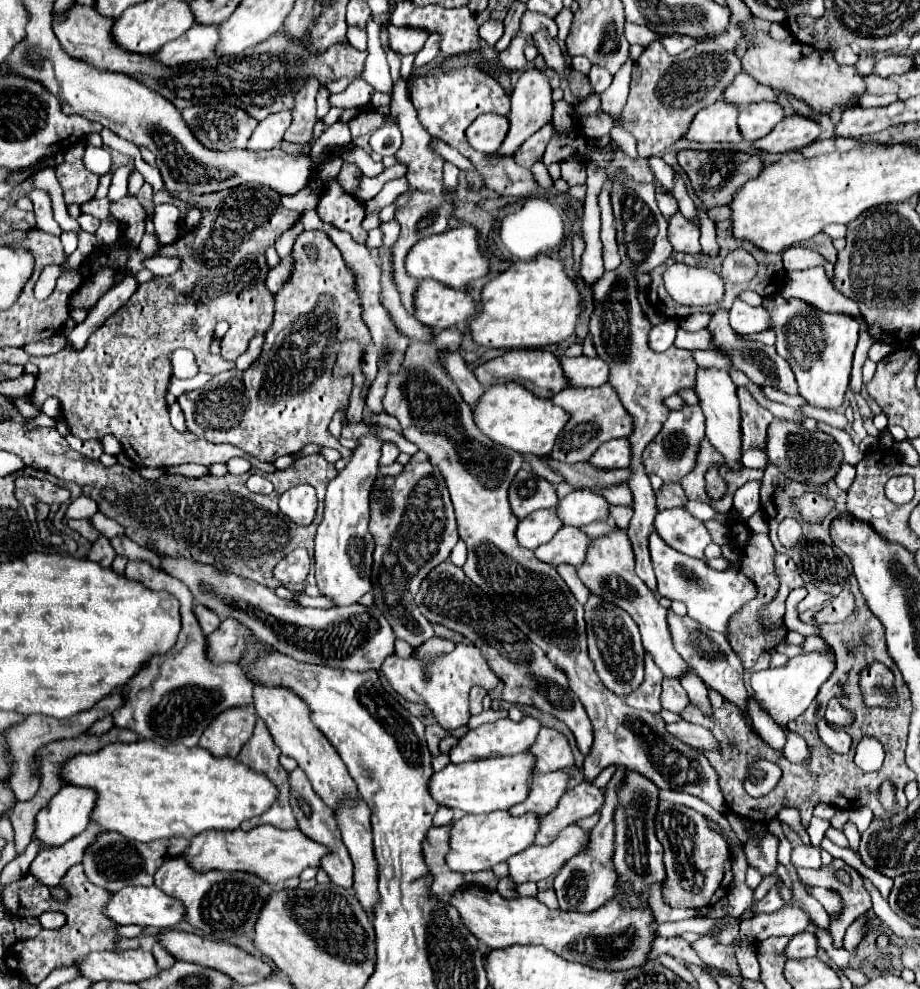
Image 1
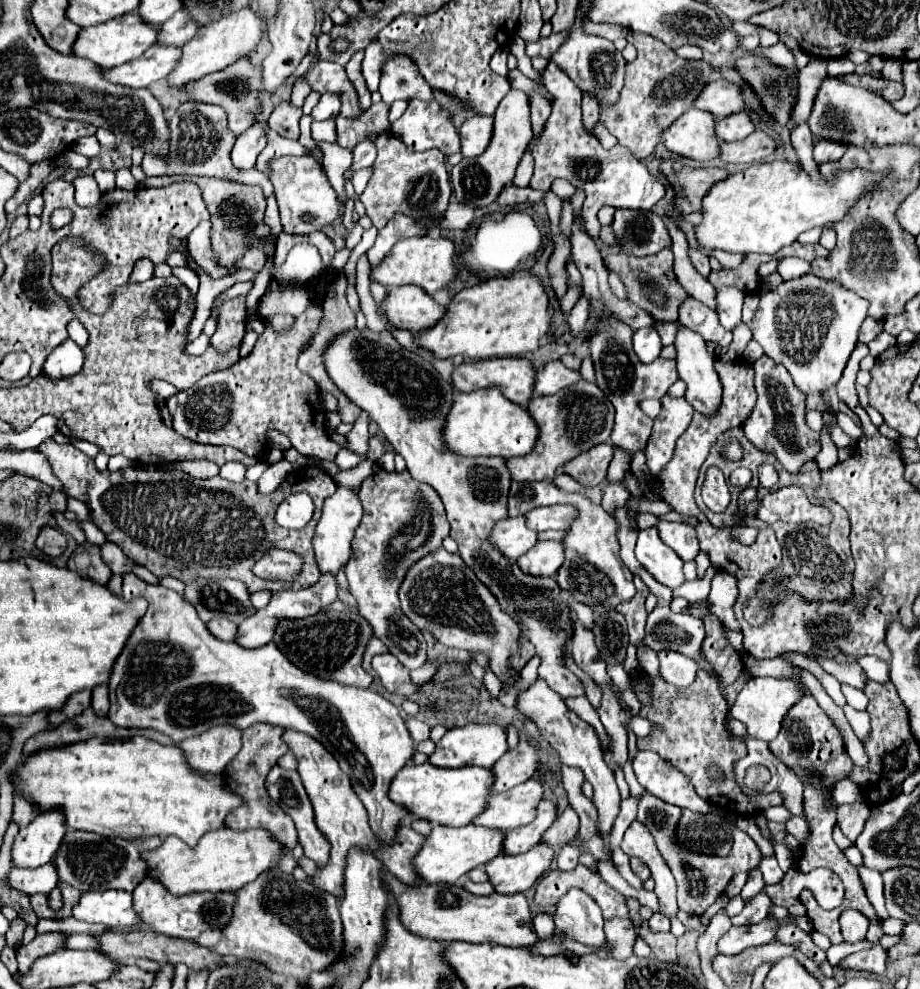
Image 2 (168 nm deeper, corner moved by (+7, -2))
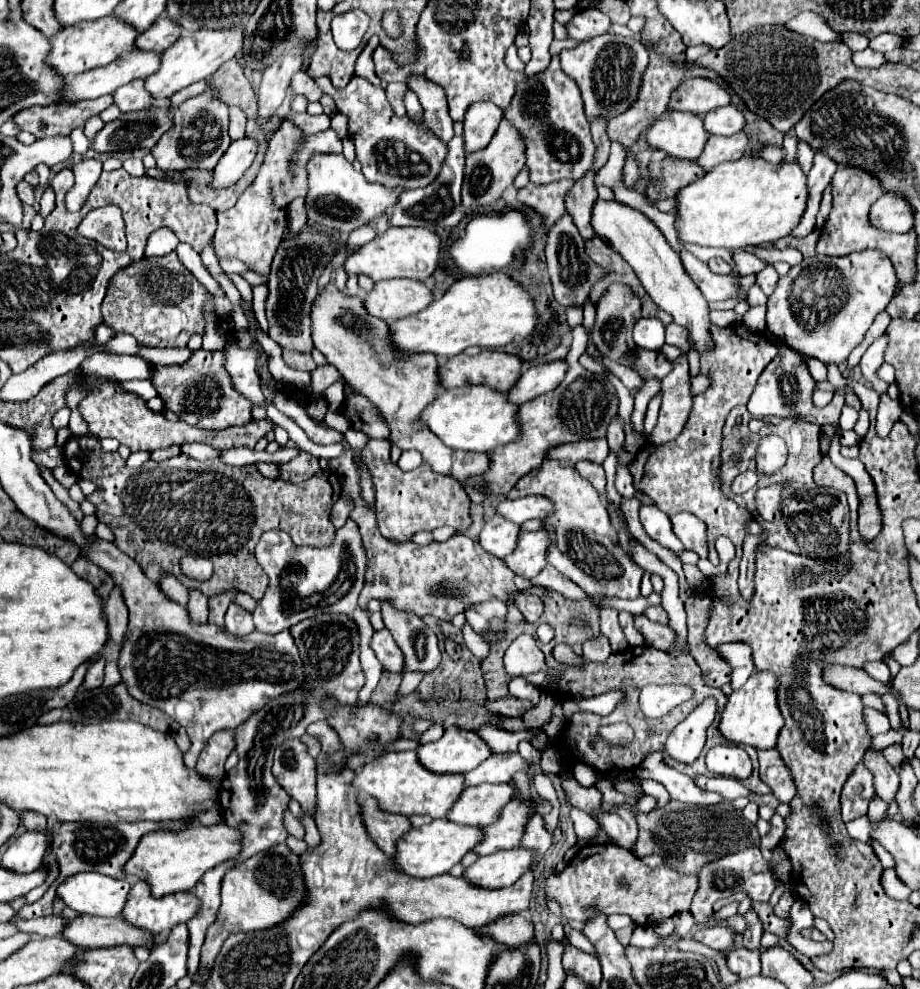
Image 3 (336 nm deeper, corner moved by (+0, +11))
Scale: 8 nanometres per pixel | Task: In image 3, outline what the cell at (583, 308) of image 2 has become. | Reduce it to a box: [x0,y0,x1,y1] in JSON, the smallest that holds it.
[463,325,619,503]

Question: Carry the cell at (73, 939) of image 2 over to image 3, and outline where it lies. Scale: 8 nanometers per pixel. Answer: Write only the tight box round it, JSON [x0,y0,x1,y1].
[15,915,69,937]

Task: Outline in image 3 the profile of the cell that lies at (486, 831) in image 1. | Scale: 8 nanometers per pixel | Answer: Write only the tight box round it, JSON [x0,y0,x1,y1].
[397,819,485,879]

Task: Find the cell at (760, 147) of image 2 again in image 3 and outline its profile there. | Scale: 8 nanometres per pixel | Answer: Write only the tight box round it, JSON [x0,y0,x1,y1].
[697,131,749,171]

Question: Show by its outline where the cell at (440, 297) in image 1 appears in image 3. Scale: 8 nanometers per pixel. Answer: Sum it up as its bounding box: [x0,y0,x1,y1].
[365,279,433,323]

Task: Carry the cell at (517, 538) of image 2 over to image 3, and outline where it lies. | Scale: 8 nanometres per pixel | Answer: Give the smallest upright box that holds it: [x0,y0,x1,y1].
[479,513,521,559]

